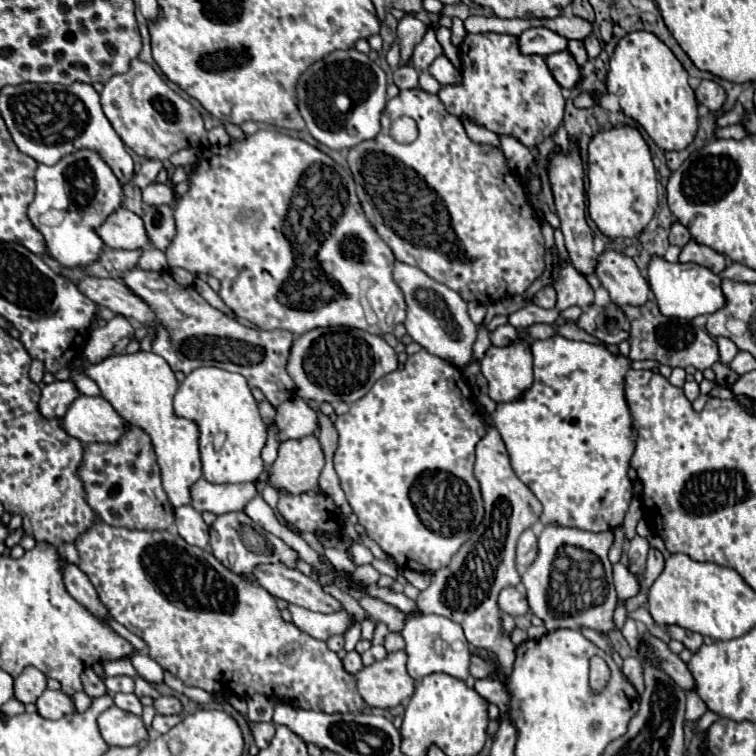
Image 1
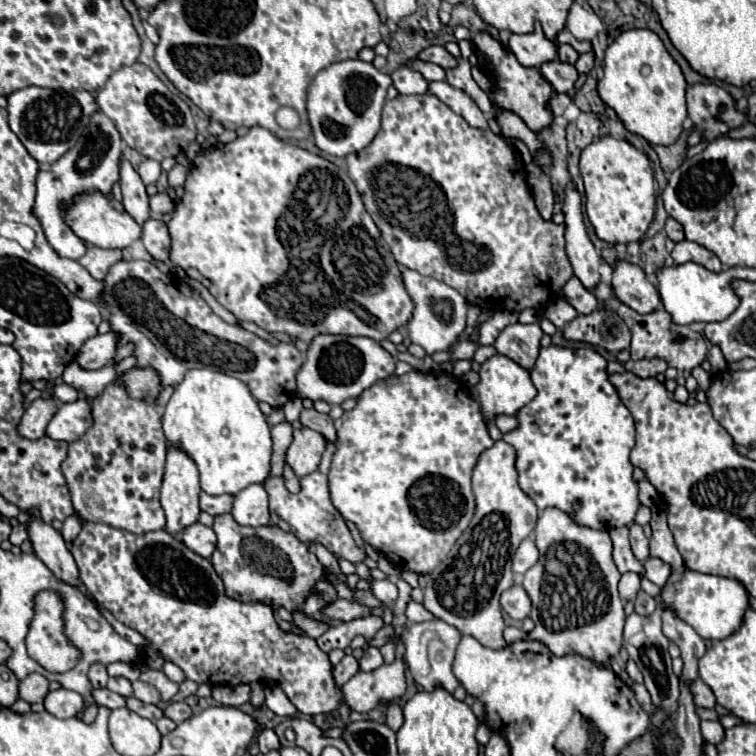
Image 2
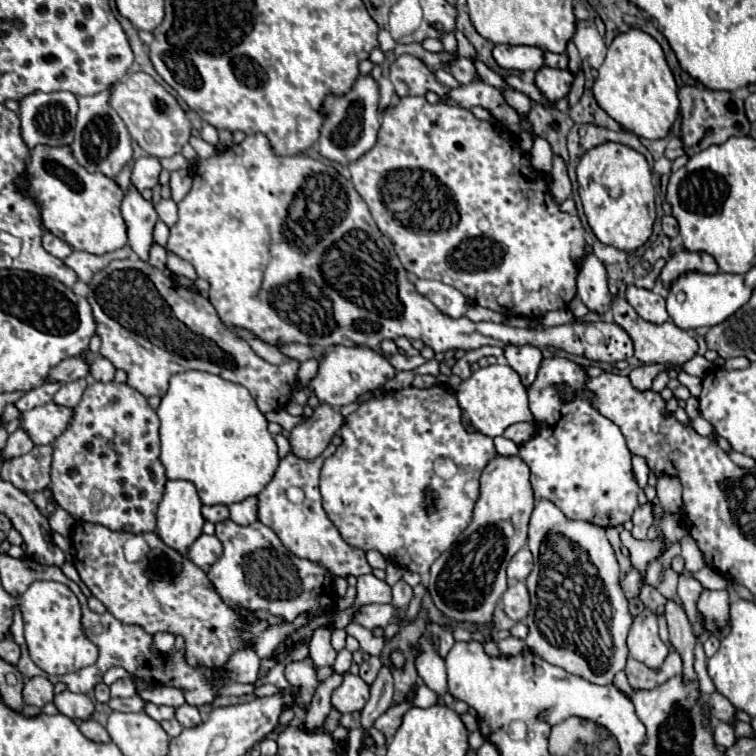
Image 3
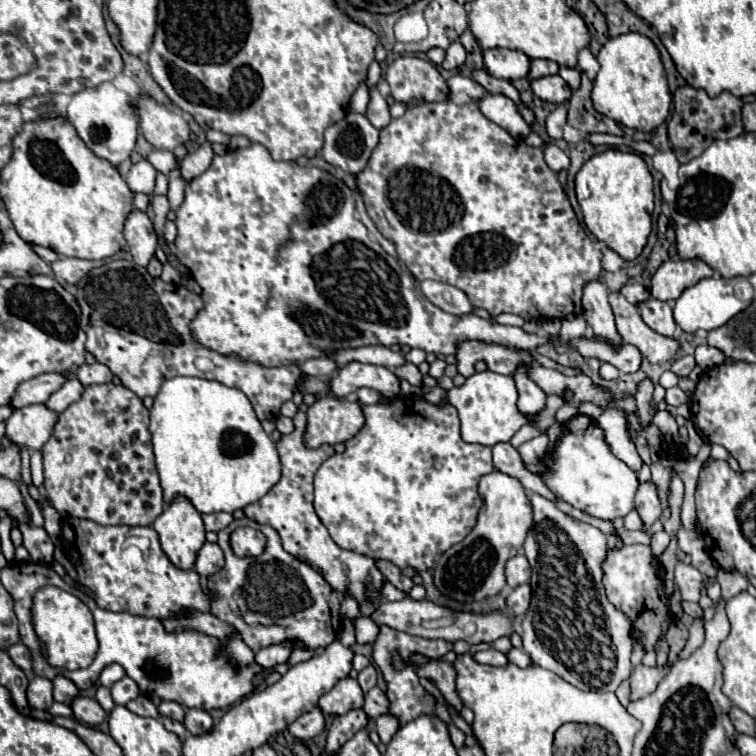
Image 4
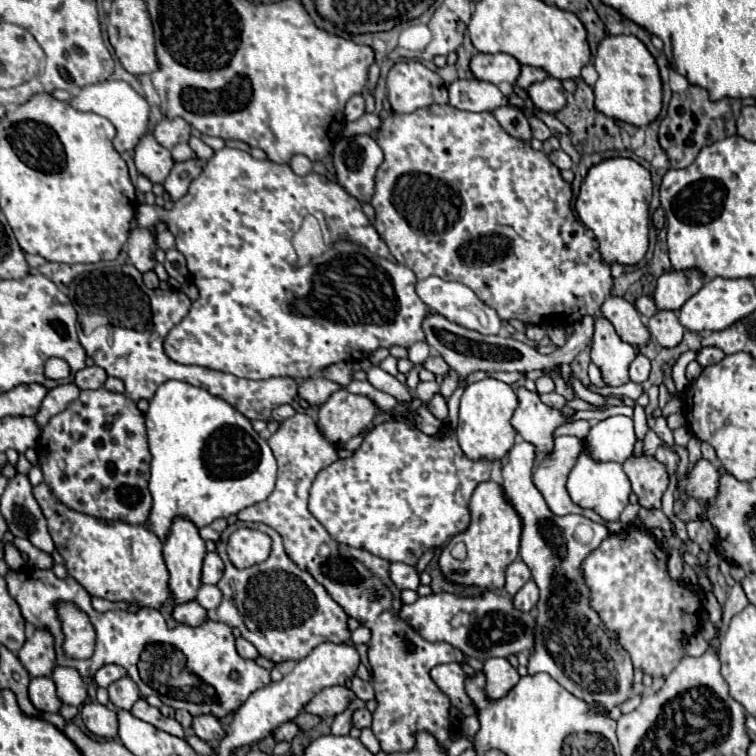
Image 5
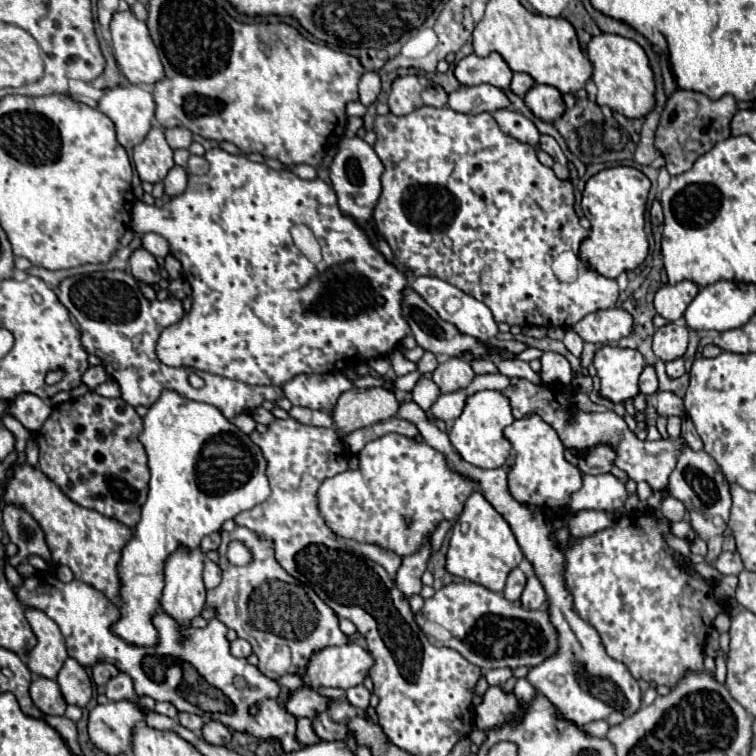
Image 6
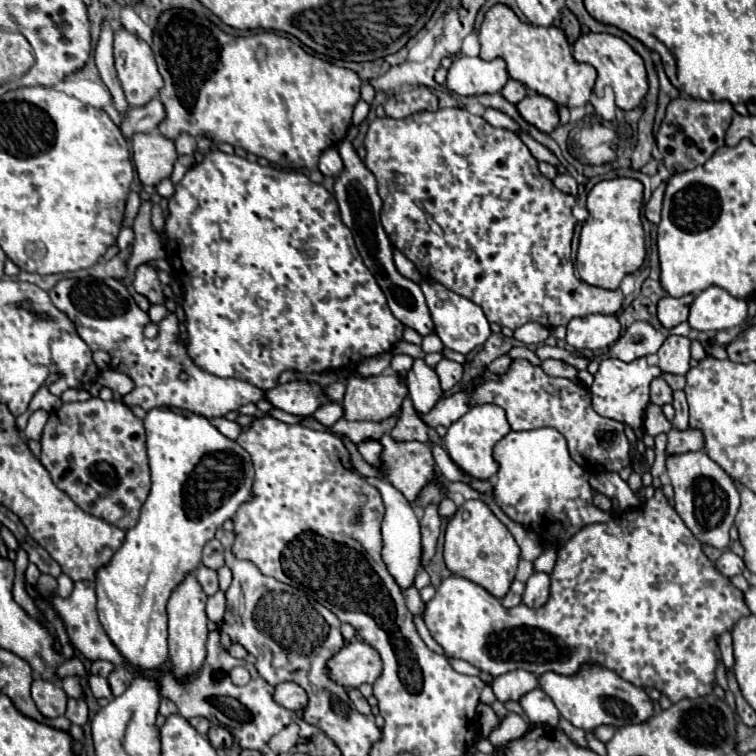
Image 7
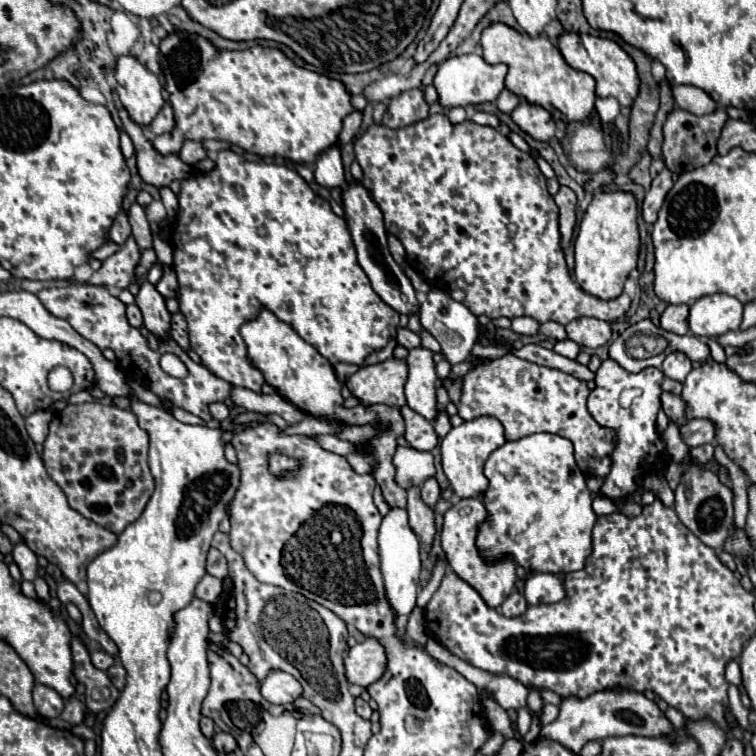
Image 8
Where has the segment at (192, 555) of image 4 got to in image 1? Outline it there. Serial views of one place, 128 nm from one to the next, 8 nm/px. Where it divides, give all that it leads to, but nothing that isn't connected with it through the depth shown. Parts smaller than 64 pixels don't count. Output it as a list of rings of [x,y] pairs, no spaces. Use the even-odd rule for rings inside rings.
[[[142,350],[134,354],[114,354],[96,364],[80,356],[70,366],[62,368],[56,374],[56,380],[72,376],[72,372],[80,368],[88,378],[92,378],[100,386],[102,396],[116,408],[116,412],[122,418],[126,418],[132,426],[142,428],[150,436],[158,458],[158,466],[162,470],[162,486],[172,506],[178,508],[180,504],[190,504],[188,488],[192,486],[192,480],[198,480],[202,476],[202,464],[198,452],[200,432],[194,420],[180,418],[174,414],[172,400],[178,390],[178,380],[168,362],[154,352],[142,352]]]

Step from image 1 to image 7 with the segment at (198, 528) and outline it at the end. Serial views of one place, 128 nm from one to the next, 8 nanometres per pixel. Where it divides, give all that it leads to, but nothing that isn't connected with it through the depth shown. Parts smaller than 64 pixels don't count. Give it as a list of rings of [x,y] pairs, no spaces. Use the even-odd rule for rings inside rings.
[[[200,564],[200,566],[194,570],[194,574],[196,574],[198,582],[202,584],[202,588],[204,588],[204,592],[206,592],[208,596],[212,596],[212,594],[218,592],[218,576],[216,576],[216,570],[206,568],[204,564]]]

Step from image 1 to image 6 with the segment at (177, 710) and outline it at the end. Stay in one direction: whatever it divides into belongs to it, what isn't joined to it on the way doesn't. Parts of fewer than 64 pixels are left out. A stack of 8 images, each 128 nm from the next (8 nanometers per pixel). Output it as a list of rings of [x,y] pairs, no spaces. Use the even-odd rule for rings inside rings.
[[[208,720],[202,726],[202,736],[206,742],[216,744],[216,746],[228,746],[230,738],[232,738],[230,730],[222,722],[216,722],[216,720]]]

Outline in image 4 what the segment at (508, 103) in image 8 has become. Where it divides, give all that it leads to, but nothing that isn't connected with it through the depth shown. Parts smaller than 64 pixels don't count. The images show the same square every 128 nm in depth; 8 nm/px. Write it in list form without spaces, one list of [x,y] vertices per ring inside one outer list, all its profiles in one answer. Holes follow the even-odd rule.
[[[532,60],[532,68],[528,78],[536,78],[536,76],[548,76],[548,74],[558,74],[558,64],[552,60]]]

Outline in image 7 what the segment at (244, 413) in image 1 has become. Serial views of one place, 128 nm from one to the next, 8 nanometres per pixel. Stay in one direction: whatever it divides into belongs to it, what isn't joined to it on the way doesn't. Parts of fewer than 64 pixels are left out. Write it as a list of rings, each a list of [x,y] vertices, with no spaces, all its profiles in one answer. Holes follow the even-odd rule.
[[[154,408],[146,414],[144,418],[144,428],[146,428],[146,450],[148,450],[148,462],[150,462],[150,472],[152,472],[152,488],[150,494],[140,510],[140,520],[134,528],[126,530],[126,540],[122,544],[122,548],[114,554],[114,558],[110,560],[108,566],[100,568],[96,574],[96,594],[98,594],[98,616],[100,616],[100,624],[106,630],[108,638],[114,642],[114,646],[122,652],[122,656],[138,670],[150,670],[150,668],[162,668],[162,664],[168,660],[168,632],[166,632],[166,602],[168,596],[172,594],[172,590],[180,584],[180,580],[192,572],[198,564],[200,564],[200,556],[202,556],[202,548],[204,544],[214,538],[216,530],[222,528],[222,524],[232,518],[236,514],[236,510],[250,502],[254,498],[252,492],[252,484],[254,484],[254,466],[250,460],[250,454],[236,442],[226,438],[216,426],[210,424],[210,420],[202,414],[194,414],[188,410],[176,410],[176,408]]]

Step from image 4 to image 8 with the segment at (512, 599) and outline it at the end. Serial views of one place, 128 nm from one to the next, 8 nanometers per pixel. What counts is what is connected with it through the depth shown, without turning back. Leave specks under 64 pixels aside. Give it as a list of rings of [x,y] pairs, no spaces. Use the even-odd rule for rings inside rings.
[[[536,572],[526,580],[524,598],[530,606],[560,602],[564,598],[564,584],[560,584],[560,576]]]

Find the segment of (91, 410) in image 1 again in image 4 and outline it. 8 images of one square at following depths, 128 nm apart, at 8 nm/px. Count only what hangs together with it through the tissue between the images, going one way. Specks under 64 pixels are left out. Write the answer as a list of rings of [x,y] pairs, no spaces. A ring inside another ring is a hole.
[[[30,404],[14,410],[6,422],[6,436],[26,448],[40,450],[58,422],[58,414],[44,404]]]

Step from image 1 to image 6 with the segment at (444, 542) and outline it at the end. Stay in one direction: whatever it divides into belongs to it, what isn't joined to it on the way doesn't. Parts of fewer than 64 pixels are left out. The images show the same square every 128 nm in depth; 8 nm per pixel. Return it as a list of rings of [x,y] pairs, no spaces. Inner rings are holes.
[[[386,434],[368,442],[360,450],[358,460],[358,470],[344,470],[320,484],[316,492],[320,516],[336,536],[364,544],[376,544],[398,554],[400,558],[418,552],[442,520],[456,522],[464,510],[464,502],[478,486],[476,480],[454,472],[442,452],[430,448],[426,442],[416,442],[402,434]]]

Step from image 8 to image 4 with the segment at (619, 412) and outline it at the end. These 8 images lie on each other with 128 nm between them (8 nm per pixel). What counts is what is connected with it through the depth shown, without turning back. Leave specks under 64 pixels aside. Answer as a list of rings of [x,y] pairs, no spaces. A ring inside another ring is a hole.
[[[602,280],[586,282],[584,296],[582,296],[584,318],[592,326],[594,334],[608,340],[610,344],[620,344],[620,334],[616,332],[614,314],[608,302],[608,288]]]

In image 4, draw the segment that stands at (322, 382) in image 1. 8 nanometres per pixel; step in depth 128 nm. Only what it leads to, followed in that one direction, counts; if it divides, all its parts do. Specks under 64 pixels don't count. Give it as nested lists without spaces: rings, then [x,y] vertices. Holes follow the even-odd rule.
[[[348,362],[346,366],[338,368],[336,378],[332,378],[328,386],[336,398],[346,398],[348,394],[356,392],[362,386],[378,390],[386,398],[398,396],[400,392],[400,380],[392,370],[362,362]]]

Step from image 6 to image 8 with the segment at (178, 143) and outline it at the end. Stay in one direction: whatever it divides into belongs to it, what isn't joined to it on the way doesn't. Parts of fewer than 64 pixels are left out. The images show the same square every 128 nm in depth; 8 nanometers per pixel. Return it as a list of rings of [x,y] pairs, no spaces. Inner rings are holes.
[[[186,140],[184,146],[180,148],[178,156],[180,156],[180,160],[184,160],[186,164],[194,166],[194,164],[200,162],[202,158],[206,158],[206,152],[204,152],[204,148],[202,148],[202,144],[200,144],[198,140]]]

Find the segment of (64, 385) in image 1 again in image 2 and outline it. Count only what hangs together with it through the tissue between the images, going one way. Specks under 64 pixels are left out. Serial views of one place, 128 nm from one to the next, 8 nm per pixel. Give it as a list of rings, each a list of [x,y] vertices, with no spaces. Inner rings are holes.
[[[38,398],[30,404],[30,408],[26,410],[22,422],[20,422],[20,434],[24,438],[36,440],[40,436],[44,436],[48,422],[52,420],[56,412],[56,402],[54,398]]]

